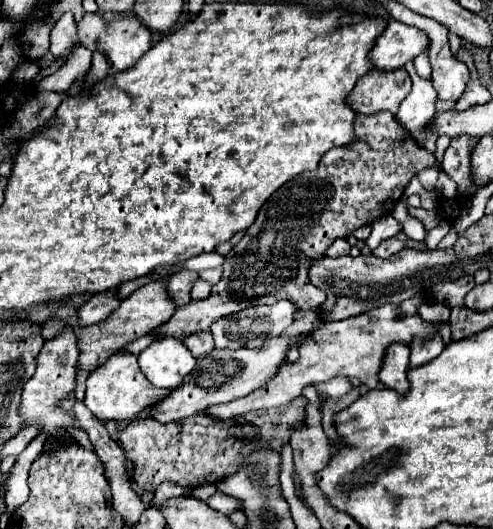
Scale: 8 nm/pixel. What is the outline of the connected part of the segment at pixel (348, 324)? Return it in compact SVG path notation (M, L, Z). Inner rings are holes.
M382 305L382 307L376 307L368 313L362 313L358 317L324 323L308 341L304 341L300 345L300 359L296 363L282 365L276 379L272 379L264 389L254 391L244 399L236 399L236 401L224 403L224 405L212 405L212 407L204 409L204 413L226 421L228 417L238 417L238 415L244 415L244 413L250 413L256 409L280 407L280 405L286 405L288 401L294 401L296 397L300 397L304 387L320 385L320 383L326 383L334 377L348 377L348 379L358 377L368 389L376 389L380 384L378 371L382 365L382 357L384 357L390 343L394 343L394 341L406 343L408 341L406 345L410 345L414 335L416 337L430 337L436 331L438 329L432 323L422 321L418 315L400 317L400 309L396 309L396 305Z

